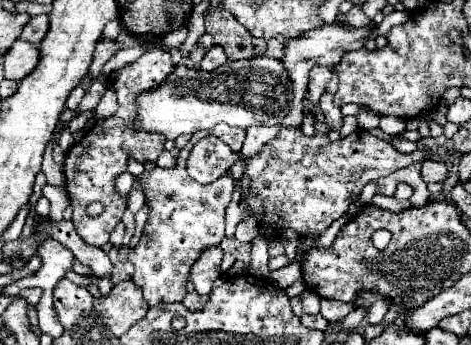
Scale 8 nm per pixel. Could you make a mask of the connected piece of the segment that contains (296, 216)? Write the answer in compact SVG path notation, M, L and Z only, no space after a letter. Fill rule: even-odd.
M282 128L278 136L246 164L246 174L252 178L252 194L246 202L258 214L258 222L274 226L278 234L286 228L296 230L300 236L306 232L322 234L348 210L366 182L420 160L434 158L434 154L440 160L452 156L446 148L416 148L410 154L402 154L392 144L378 140L362 128L336 142L330 142L322 132L307 137L298 128Z

